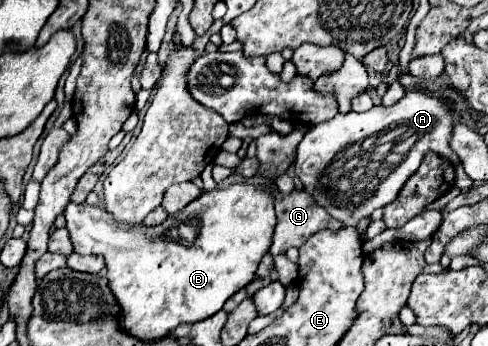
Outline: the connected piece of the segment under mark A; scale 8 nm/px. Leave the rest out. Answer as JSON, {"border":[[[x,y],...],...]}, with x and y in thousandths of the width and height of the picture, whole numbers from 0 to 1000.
{"border":[[[852,254],[803,306],[775,301],[742,329],[689,329],[680,347],[635,370],[611,416],[602,491],[652,595],[668,601],[672,618],[705,642],[705,653],[730,653],[770,601],[807,584],[832,514],[857,491],[877,439],[893,439],[926,474],[939,474],[939,451],[922,434],[926,370],[939,347],[943,324],[918,283]]]}

